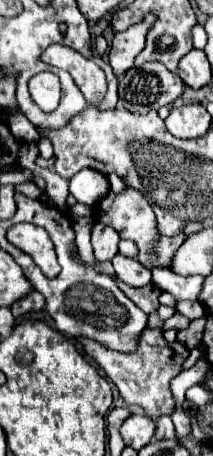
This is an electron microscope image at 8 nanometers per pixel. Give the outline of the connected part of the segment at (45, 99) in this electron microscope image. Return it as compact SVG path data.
M50 71L38 73L38 75L34 75L30 79L28 88L30 94L33 95L34 102L44 113L54 111L58 107L58 101L60 101L60 81L58 81L58 75L54 75Z

